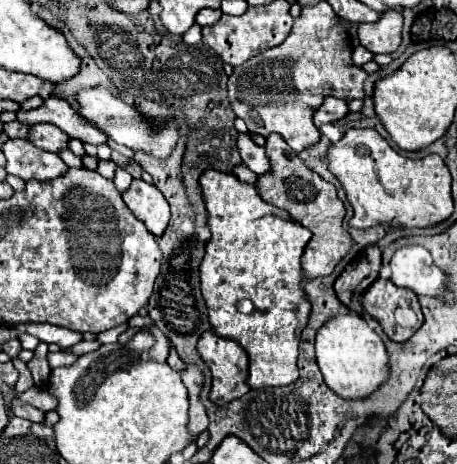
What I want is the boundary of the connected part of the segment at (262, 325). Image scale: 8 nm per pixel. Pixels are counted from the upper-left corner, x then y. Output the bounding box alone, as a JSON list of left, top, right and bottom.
[199,170,311,388]

